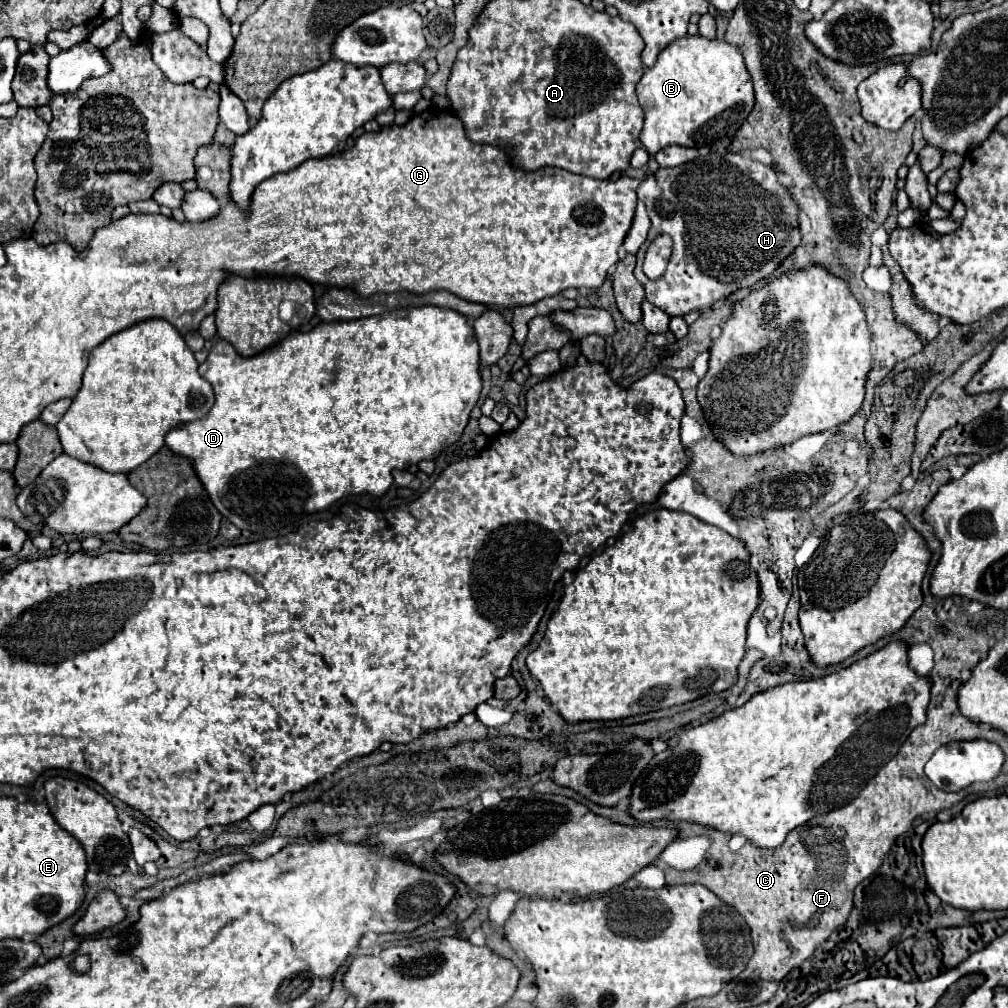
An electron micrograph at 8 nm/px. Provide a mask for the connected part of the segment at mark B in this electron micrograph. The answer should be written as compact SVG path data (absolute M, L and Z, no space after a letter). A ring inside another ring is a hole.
M686 34L664 48L656 64L640 78L636 94L644 110L640 142L650 156L670 144L728 148L756 104L752 76L744 66L740 48L718 38L708 40L700 34Z

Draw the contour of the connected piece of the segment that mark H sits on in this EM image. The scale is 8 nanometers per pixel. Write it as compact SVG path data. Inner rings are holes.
M710 154L676 168L660 168L638 186L638 200L644 202L652 226L648 240L636 254L638 262L634 274L646 290L646 300L656 304L670 316L684 316L692 310L708 308L712 302L722 300L740 288L754 286L758 280L770 276L778 268L778 264L800 244L796 222L798 208L792 202L788 190L778 182L778 172L772 166L744 160L740 154ZM660 232L672 236L674 250L666 272L658 280L650 280L642 272L642 262L650 242Z

